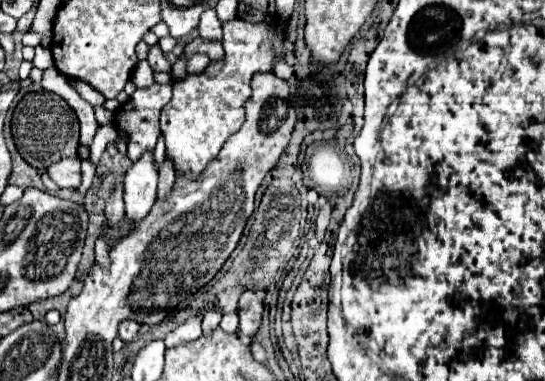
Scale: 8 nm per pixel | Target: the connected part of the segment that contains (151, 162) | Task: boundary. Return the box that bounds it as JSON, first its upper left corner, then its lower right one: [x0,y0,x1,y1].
[124,152,158,222]

